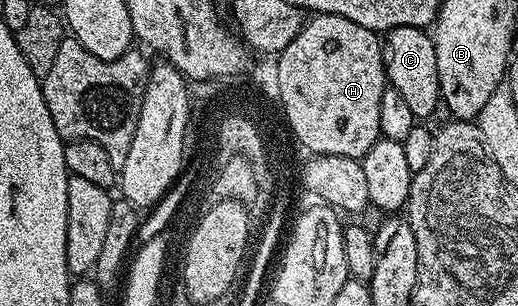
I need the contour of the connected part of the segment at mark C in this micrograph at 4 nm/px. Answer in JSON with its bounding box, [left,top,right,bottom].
[382,26,441,120]

